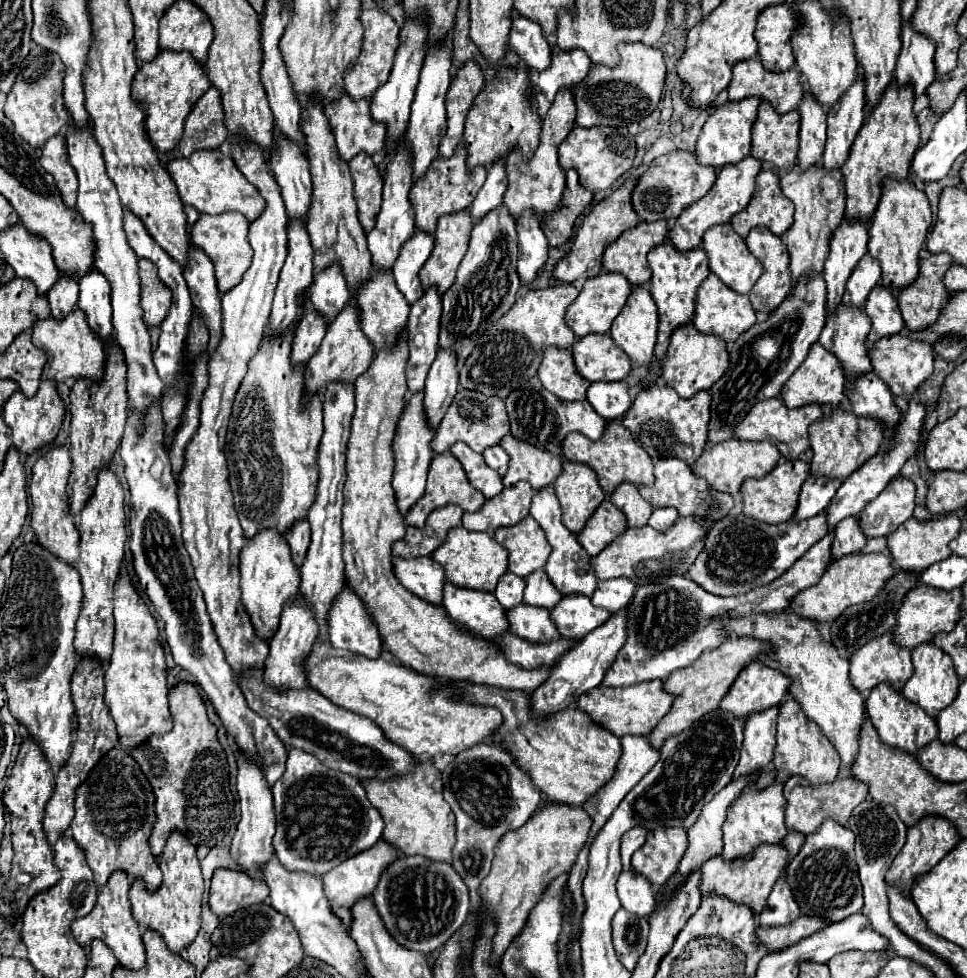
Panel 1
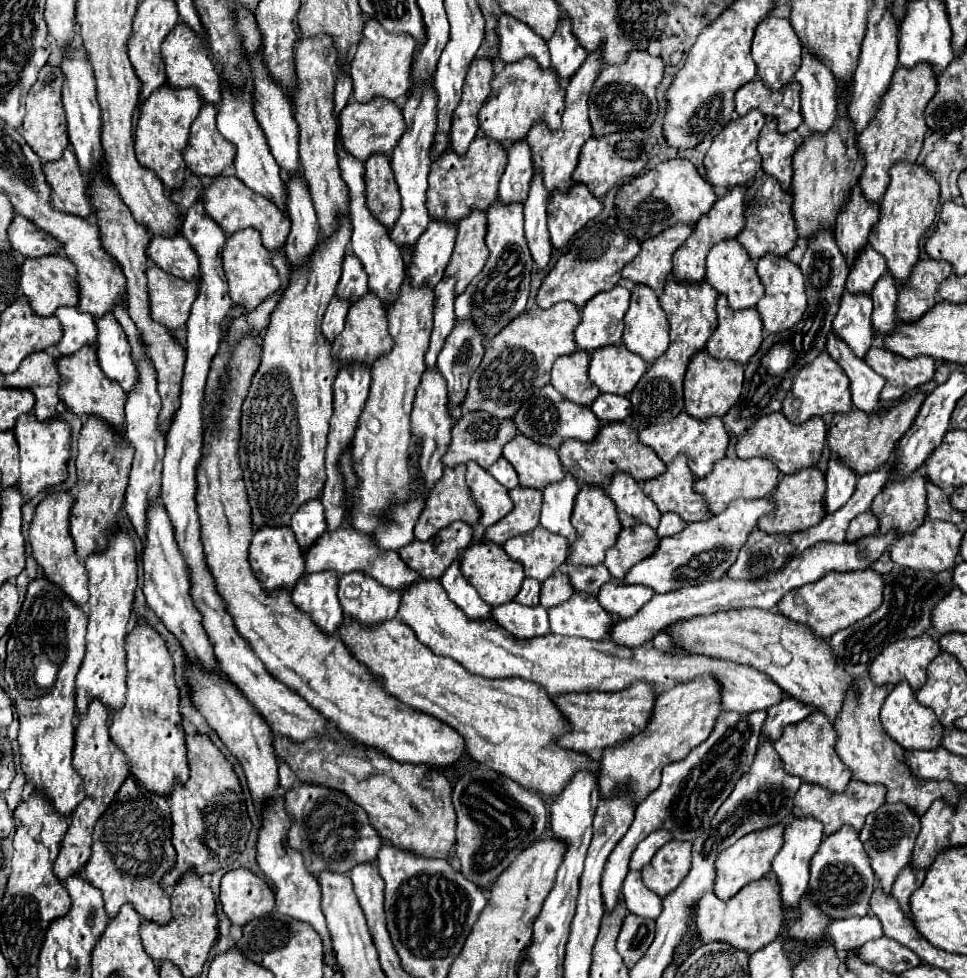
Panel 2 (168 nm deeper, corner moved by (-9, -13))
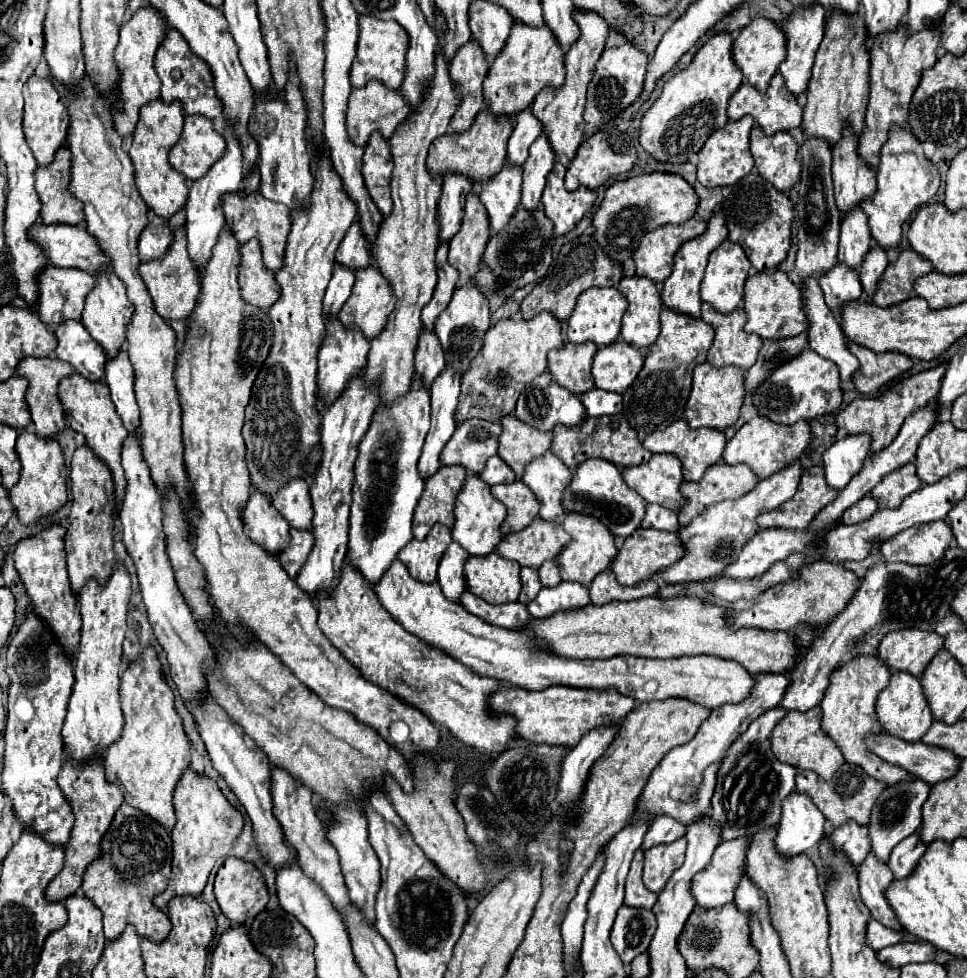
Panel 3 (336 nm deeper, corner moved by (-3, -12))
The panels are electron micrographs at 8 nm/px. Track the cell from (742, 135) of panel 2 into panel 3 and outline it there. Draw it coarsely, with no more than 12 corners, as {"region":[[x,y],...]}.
{"region":[[753,117],[729,121],[701,147],[697,179],[727,187],[749,175]]}

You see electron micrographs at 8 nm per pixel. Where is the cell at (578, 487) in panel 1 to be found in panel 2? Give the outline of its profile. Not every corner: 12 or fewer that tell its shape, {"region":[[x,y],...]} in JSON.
{"region":[[585,484],[571,522],[569,562],[603,564],[621,532],[611,498]]}

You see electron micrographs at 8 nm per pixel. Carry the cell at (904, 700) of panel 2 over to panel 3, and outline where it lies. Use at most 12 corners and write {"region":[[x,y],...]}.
{"region":[[891,675],[875,709],[889,735],[909,741],[933,725],[919,679]]}

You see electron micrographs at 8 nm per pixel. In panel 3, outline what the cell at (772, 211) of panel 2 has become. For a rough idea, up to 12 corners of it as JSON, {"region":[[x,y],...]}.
{"region":[[755,169],[721,209],[757,271],[791,245],[793,203]]}

